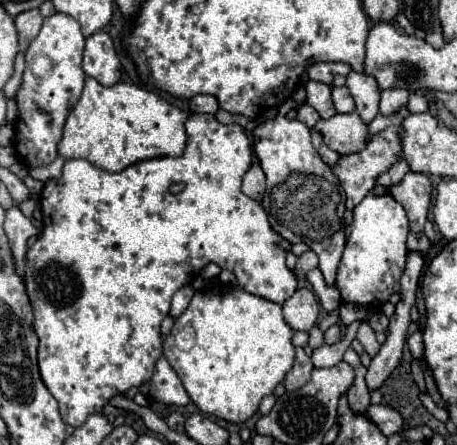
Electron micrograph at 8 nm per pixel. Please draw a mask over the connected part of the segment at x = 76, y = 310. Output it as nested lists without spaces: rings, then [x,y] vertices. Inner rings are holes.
[[[191,115],[185,123],[185,131],[187,131],[187,143],[185,143],[183,155],[179,155],[179,157],[161,155],[161,157],[145,159],[145,161],[129,165],[127,169],[123,169],[119,173],[107,173],[99,167],[93,167],[87,159],[69,159],[69,161],[65,161],[61,177],[49,179],[41,191],[43,231],[41,231],[39,239],[35,241],[35,245],[27,253],[23,281],[25,281],[25,289],[31,299],[31,307],[33,307],[33,315],[35,315],[33,329],[39,337],[39,373],[41,373],[41,379],[43,379],[45,387],[49,389],[49,393],[57,399],[59,413],[67,425],[73,425],[73,427],[83,425],[83,421],[91,413],[101,413],[101,409],[107,405],[107,401],[111,397],[123,395],[127,389],[139,387],[141,383],[147,383],[151,379],[151,373],[155,369],[155,361],[159,359],[161,349],[163,349],[159,329],[161,329],[161,321],[169,313],[171,297],[179,287],[191,283],[207,263],[217,263],[221,269],[235,273],[239,287],[243,287],[247,293],[259,295],[259,297],[269,299],[273,303],[283,303],[287,297],[291,297],[295,293],[295,289],[299,285],[297,275],[291,269],[287,269],[287,265],[285,265],[285,251],[279,247],[279,241],[283,237],[277,231],[273,231],[261,201],[255,201],[255,199],[241,193],[241,179],[253,163],[253,151],[251,151],[249,139],[245,137],[245,131],[239,125],[221,125],[215,119],[215,115]]]

